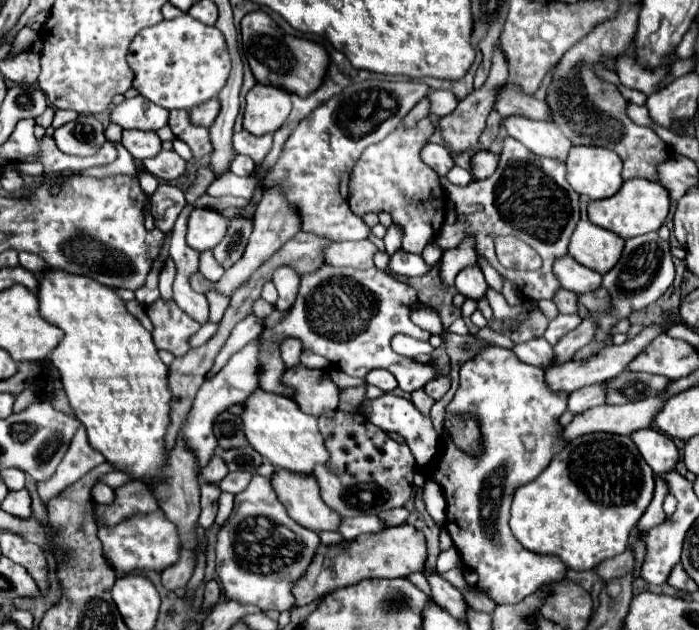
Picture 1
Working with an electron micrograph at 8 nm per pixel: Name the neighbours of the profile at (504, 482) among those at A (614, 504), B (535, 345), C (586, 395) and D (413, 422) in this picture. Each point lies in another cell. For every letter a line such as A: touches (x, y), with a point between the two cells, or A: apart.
A: touches (510, 509)
B: touches (526, 362)
C: touches (566, 401)
D: touches (437, 452)

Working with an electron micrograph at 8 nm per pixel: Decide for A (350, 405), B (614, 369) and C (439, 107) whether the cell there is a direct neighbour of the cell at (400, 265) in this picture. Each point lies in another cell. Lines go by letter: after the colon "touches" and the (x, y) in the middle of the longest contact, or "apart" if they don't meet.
A: apart
B: apart
C: apart

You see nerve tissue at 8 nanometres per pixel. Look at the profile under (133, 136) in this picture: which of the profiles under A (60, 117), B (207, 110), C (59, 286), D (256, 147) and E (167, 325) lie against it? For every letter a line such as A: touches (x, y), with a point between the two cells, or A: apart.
A: apart
B: apart
C: apart
D: apart
E: apart

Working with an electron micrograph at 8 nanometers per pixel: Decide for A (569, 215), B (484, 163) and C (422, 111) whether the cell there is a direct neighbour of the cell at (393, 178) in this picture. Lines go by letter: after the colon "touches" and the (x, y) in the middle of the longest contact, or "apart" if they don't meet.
A: touches (442, 189)
B: apart
C: touches (416, 124)

